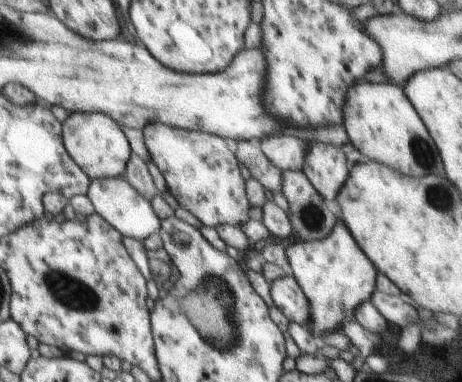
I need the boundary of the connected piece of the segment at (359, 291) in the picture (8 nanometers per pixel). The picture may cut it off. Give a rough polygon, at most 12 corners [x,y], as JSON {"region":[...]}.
{"region":[[342,221],[285,248],[310,334],[342,333],[378,269]]}

